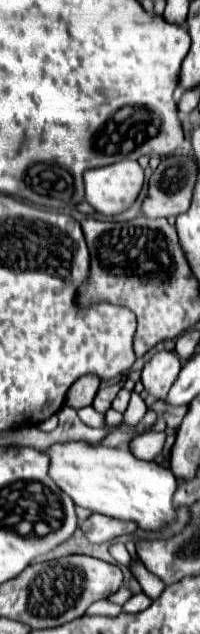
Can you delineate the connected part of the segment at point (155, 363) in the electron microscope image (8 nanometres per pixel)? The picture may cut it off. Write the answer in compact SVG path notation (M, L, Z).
M156 352L146 364L144 364L144 370L142 370L142 384L144 384L144 390L158 398L158 400L164 400L172 388L172 384L176 382L178 378L178 356L172 354L172 352Z

